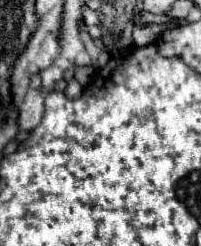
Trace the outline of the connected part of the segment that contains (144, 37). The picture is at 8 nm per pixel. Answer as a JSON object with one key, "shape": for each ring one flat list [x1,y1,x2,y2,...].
{"shape":[[149,25,149,27,143,27,143,29,135,27,133,29,133,47,149,45,163,29,167,29,167,27,163,27,163,25]]}

